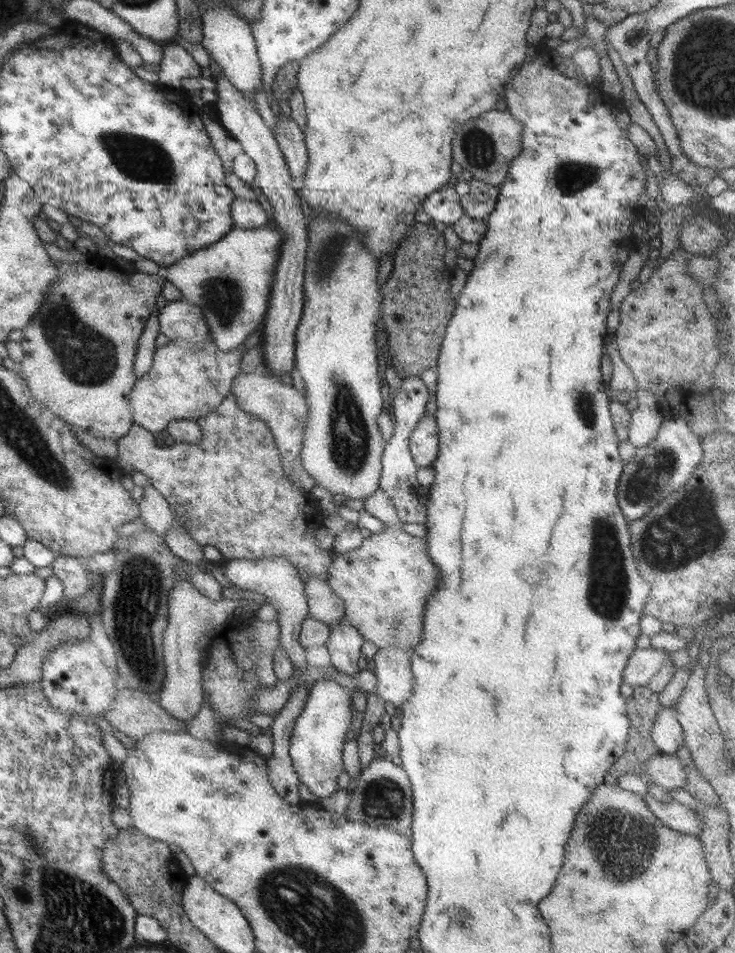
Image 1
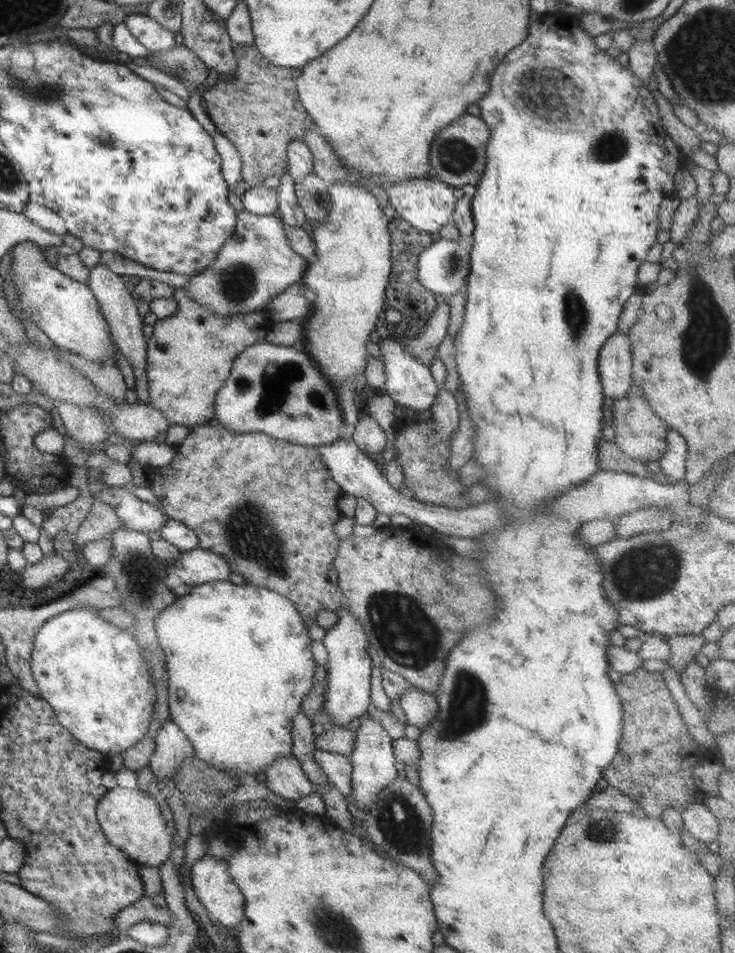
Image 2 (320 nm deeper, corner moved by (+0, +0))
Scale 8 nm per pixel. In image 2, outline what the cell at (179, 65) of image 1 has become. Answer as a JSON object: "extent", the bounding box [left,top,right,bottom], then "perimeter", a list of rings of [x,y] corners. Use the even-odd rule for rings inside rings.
{"extent":[123,13,176,53],"perimeter":[[[129,13],[123,23],[133,38],[150,53],[169,50],[176,45],[174,34],[146,14]]]}

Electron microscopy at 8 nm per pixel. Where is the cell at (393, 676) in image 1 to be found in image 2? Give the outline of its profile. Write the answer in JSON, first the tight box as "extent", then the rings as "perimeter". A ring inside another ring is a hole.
{"extent":[398,686,438,729],"perimeter":[[[412,686],[398,698],[407,725],[423,729],[433,723],[438,715],[438,702],[434,695]]]}

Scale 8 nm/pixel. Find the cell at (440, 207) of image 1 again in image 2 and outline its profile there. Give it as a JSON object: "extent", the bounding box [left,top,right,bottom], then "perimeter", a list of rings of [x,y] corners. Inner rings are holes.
{"extent":[385,177,456,233],"perimeter":[[[433,177],[425,179],[409,179],[385,185],[389,204],[395,210],[395,216],[402,218],[418,231],[436,233],[445,223],[451,222],[451,216],[456,203],[452,187]]]}

